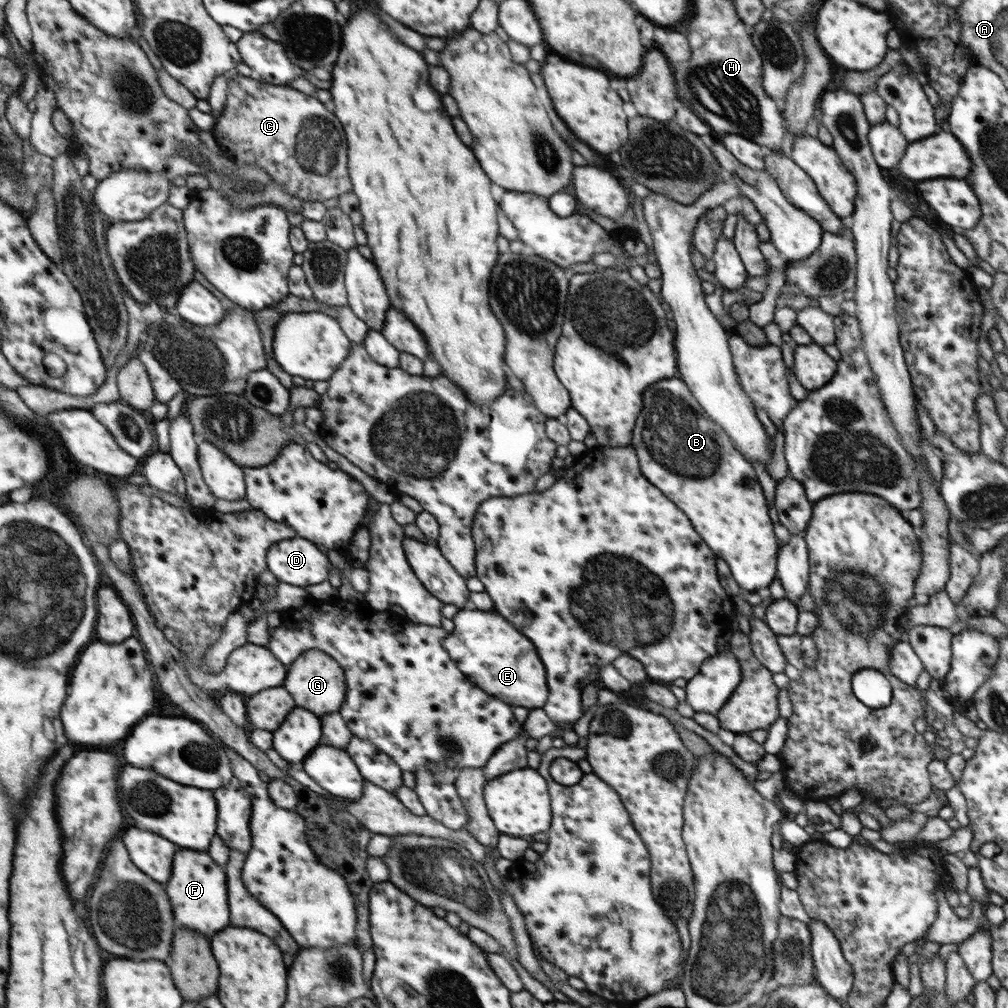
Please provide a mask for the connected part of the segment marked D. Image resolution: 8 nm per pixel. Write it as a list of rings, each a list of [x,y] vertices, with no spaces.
[[[298,536],[280,540],[267,552],[267,570],[279,582],[304,588],[328,580],[331,562],[317,545]]]

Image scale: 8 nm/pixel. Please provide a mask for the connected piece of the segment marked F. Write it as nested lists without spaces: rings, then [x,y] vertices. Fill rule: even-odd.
[[[178,850],[174,856],[172,878],[166,883],[173,901],[174,916],[180,926],[194,928],[204,936],[211,938],[218,931],[224,931],[232,924],[232,913],[229,911],[228,875],[220,869],[206,852]]]

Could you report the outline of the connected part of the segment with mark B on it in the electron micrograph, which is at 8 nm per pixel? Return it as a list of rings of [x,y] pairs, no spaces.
[[[678,376],[652,384],[642,400],[644,408],[630,446],[637,452],[643,476],[684,511],[704,542],[718,552],[718,559],[728,562],[743,594],[769,587],[777,577],[779,546],[752,463],[737,451]]]

